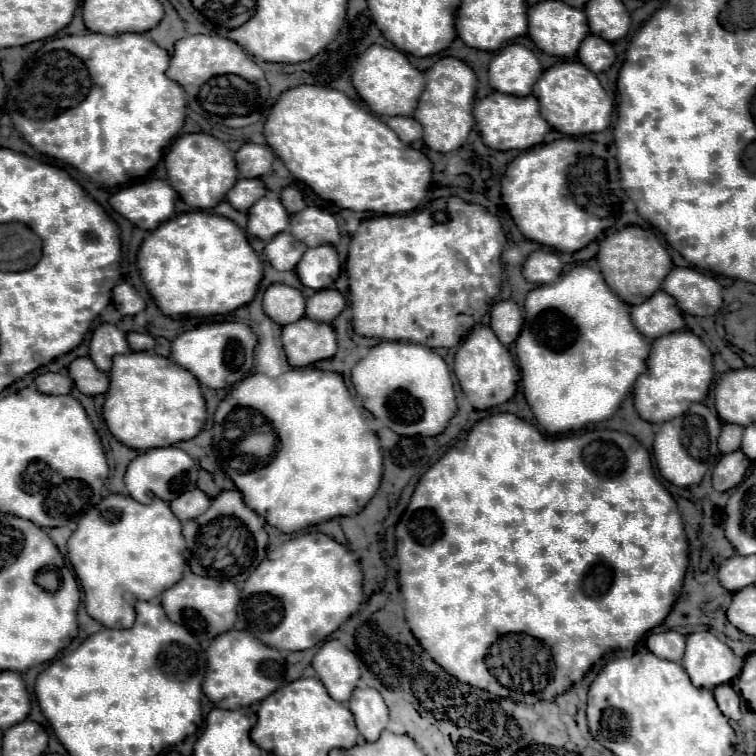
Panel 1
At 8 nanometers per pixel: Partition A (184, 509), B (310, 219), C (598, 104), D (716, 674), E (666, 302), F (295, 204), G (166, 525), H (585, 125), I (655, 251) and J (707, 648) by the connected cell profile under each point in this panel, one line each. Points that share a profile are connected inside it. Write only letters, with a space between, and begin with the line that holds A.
A
B
C H
D J
E
F
G
I

